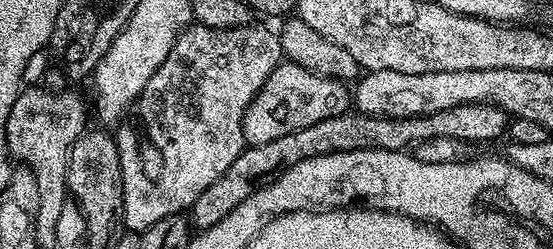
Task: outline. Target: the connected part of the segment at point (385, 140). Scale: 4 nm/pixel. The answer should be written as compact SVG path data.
M461 105L428 117L402 119L369 117L357 111L347 111L332 119L324 119L324 123L312 123L312 127L292 131L292 135L272 139L272 143L251 145L243 149L236 163L232 163L232 167L228 167L228 171L224 171L224 175L220 175L220 179L216 179L212 187L207 187L200 194L200 199L196 199L196 203L190 206L188 217L195 230L212 227L220 223L220 219L224 219L228 211L240 207L244 199L272 184L284 171L316 155L361 149L410 151L413 150L413 145L422 145L425 141L494 141L501 133L503 136L507 129L508 115L496 105Z

